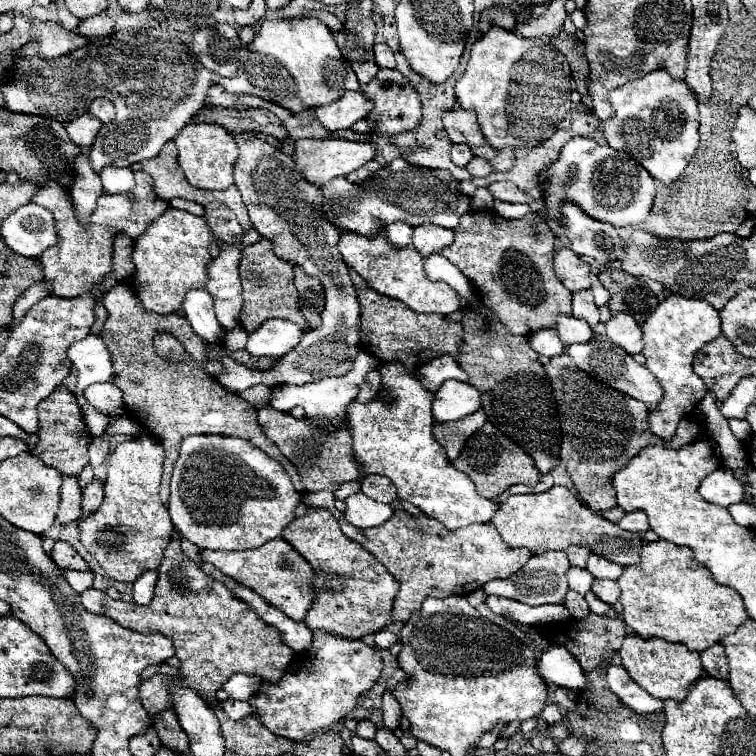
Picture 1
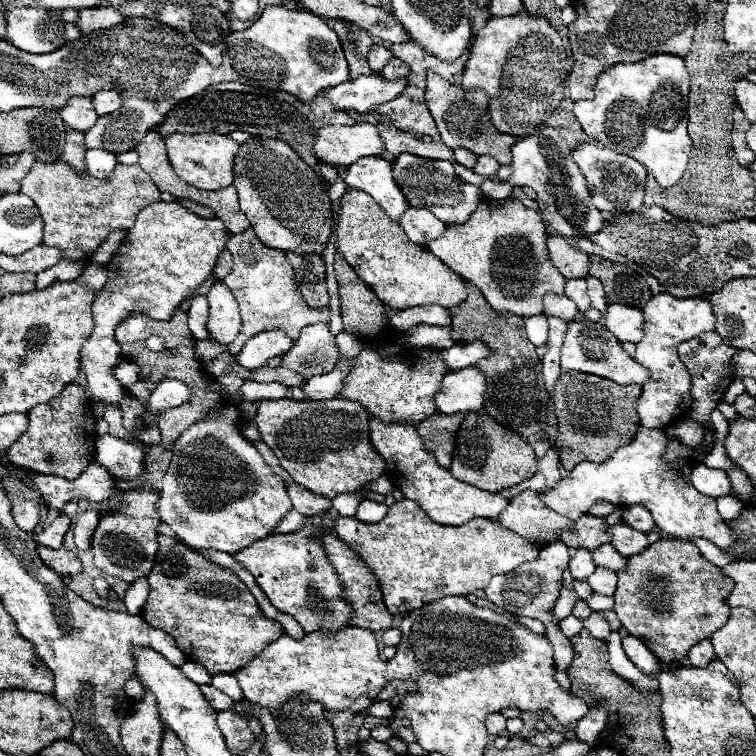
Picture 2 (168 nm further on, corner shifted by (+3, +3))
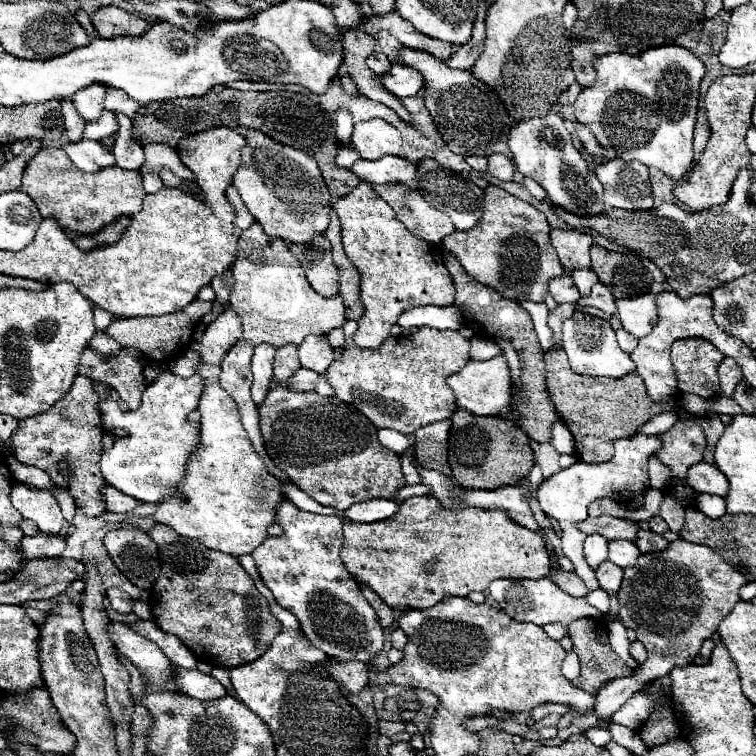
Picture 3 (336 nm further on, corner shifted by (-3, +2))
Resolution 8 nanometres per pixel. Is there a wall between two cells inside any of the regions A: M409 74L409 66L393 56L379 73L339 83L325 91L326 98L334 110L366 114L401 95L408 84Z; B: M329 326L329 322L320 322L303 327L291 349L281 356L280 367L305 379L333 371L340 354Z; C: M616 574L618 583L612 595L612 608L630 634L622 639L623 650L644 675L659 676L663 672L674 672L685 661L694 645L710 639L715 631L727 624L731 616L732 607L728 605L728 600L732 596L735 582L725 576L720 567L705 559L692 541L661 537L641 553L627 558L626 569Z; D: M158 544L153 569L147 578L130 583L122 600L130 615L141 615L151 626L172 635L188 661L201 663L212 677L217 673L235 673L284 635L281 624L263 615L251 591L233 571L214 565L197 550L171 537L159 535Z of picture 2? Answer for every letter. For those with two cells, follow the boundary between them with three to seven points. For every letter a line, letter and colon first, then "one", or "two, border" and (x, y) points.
A: two, border (377, 74), (385, 80), (407, 79)
B: one
C: two, border (630, 635), (633, 634), (640, 638), (665, 665), (676, 659), (681, 662)
D: two, border (147, 578), (149, 593), (140, 614)

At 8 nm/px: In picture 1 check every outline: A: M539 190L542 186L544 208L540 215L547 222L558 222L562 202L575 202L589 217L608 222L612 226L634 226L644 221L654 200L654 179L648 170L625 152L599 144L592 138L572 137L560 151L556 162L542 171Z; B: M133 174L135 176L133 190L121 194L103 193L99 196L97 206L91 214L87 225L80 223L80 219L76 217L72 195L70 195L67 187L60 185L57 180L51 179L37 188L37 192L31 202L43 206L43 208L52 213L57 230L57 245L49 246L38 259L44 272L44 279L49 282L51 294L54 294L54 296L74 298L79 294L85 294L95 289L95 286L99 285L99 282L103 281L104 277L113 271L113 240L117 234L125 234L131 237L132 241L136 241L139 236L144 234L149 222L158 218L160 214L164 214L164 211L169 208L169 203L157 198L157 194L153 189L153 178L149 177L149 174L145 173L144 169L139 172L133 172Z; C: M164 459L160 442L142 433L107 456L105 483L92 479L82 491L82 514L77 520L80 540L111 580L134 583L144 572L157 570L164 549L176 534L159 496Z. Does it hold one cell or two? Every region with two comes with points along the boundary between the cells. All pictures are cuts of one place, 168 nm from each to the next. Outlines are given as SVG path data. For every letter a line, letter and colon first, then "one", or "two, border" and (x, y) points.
A: one
B: one
C: two, border (104, 483), (103, 499), (97, 510), (81, 517)

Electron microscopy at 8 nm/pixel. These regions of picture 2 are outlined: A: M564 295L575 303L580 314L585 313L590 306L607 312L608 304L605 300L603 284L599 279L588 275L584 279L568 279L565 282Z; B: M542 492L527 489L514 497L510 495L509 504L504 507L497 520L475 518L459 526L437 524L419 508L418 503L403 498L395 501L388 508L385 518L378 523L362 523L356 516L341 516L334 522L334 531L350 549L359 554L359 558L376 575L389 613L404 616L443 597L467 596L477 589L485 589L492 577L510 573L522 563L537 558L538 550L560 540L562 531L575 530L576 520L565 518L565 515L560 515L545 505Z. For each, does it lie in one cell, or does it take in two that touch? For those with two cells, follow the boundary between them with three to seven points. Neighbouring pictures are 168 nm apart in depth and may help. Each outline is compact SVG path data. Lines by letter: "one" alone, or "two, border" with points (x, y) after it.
A: two, border (586, 278), (587, 296), (590, 305)
B: two, border (495, 520), (505, 529), (513, 530), (539, 548)

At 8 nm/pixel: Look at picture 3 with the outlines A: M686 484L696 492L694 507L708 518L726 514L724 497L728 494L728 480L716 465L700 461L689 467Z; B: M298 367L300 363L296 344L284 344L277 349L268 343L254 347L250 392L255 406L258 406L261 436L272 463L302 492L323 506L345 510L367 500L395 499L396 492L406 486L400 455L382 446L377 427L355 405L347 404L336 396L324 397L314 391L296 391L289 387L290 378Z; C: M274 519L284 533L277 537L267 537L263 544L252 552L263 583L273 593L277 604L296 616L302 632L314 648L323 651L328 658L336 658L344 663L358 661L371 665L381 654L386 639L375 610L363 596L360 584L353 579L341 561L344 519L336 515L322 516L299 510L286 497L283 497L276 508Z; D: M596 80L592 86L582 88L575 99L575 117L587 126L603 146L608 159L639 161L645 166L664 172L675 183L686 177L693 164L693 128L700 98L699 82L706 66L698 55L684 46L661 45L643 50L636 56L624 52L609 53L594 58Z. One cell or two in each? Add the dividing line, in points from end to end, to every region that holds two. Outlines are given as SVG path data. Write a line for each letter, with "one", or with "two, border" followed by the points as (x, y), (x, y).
A: two, border (696, 494), (699, 492), (713, 493), (723, 497)
B: two, border (276, 349), (272, 362), (273, 382), (260, 406)
C: one
D: one

